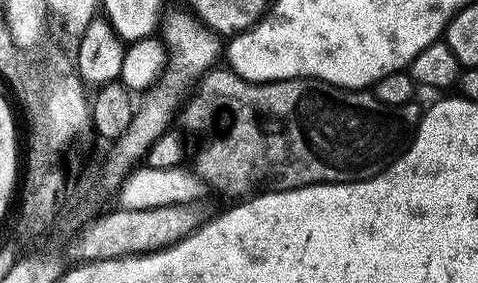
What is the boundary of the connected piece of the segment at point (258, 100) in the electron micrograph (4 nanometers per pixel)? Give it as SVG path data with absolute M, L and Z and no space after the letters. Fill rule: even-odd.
M213 68L207 74L203 74L195 83L196 91L187 95L182 109L178 114L178 122L181 122L192 134L200 134L200 151L196 154L195 173L202 179L205 187L217 190L220 194L229 194L232 200L244 200L249 196L255 196L261 191L269 190L297 190L303 186L317 186L323 182L361 182L363 178L372 178L380 174L391 162L400 157L416 133L416 125L420 123L421 107L416 107L415 101L410 101L404 106L387 106L382 104L367 89L347 90L341 86L335 86L329 82L319 82L317 78L291 78L281 82L247 82L242 76L238 76L227 68Z

